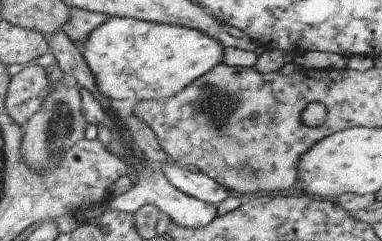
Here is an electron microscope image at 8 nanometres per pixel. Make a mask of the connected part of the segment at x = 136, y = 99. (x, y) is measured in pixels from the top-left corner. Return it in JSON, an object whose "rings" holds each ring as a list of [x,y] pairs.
{"rings":[[[111,17],[80,46],[89,69],[95,75],[99,91],[111,100],[128,100],[134,104],[177,95],[222,64],[226,49],[203,31],[178,25],[161,25],[133,17]]]}

